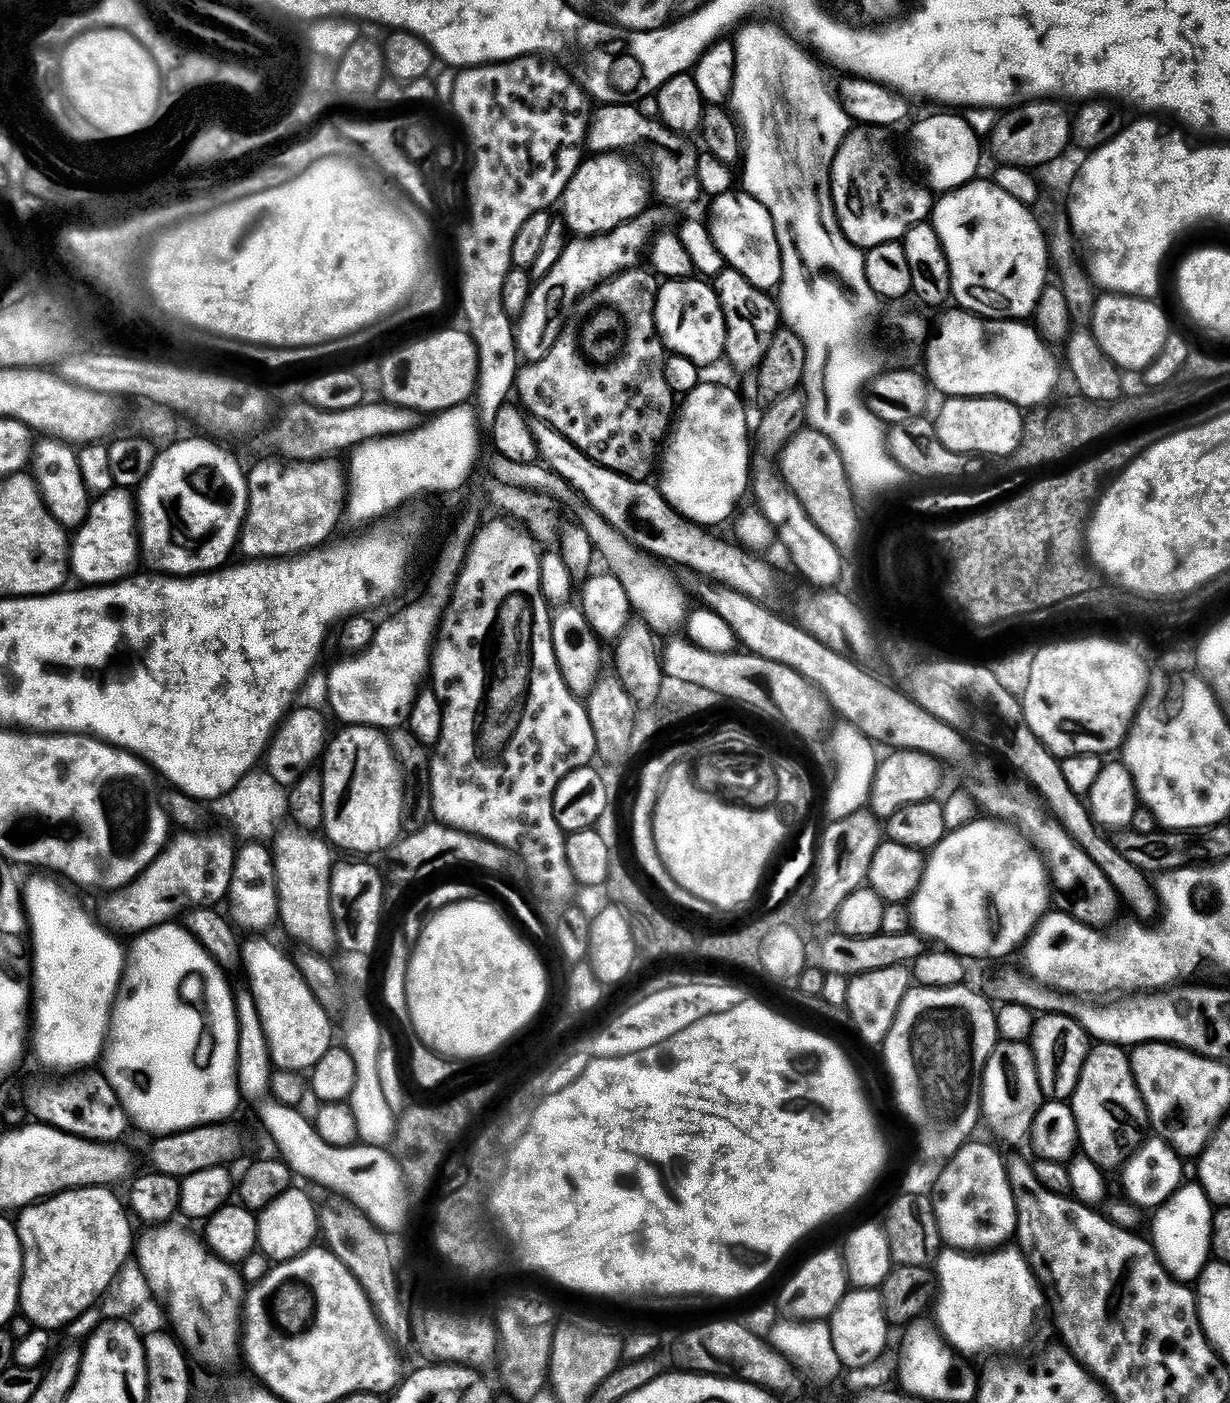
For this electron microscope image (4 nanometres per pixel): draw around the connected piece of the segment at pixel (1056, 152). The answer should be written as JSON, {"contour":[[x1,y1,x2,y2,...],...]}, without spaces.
{"contour":[[1029,102,1013,107,992,128,991,155,1010,168,1043,169,1070,147,1072,120,1060,102]]}

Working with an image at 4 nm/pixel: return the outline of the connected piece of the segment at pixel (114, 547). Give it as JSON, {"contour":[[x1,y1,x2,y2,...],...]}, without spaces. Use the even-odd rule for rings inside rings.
{"contour":[[119,486,97,495,91,501,86,522,75,533,70,544,70,568,84,586,118,584,137,571,136,559,142,556,138,535,138,504,131,491]]}

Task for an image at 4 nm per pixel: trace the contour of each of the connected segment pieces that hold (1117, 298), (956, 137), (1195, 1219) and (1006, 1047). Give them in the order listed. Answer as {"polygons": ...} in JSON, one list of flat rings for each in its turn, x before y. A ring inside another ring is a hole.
{"polygons":[[[1104,294,1095,301,1090,331,1098,346,1125,373,1143,373,1162,354,1170,335,1168,316,1152,298]],[[928,116,916,124,912,132,920,164,924,167,927,183,933,193,943,194,970,184,977,179,976,171,982,155,980,140,976,132,960,116]],[[1197,1183,1181,1185,1171,1198,1155,1211,1150,1242,1163,1268,1176,1280,1194,1282,1207,1267,1212,1256,1214,1206]],[[1019,1040,997,1043,988,1065,984,1068,982,1085,982,1116,1008,1144,1029,1143,1034,1118,1045,1103,1042,1086,1038,1082,1036,1059,1031,1047]]]}

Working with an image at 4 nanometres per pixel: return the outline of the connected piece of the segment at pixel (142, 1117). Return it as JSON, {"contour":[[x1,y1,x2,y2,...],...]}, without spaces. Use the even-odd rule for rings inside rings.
{"contour":[[170,923,163,928,151,928,131,941,102,1053,104,1077,116,1091,129,1121,135,1127,137,1124,148,1132,156,1132,152,1134,185,1132,188,1128,218,1124,227,1121,231,1117,228,1115,242,1104,237,1084,240,1028,233,985,228,984,229,977,196,936,187,927,176,927,180,926],[192,978,200,980,198,996,188,988]]}

